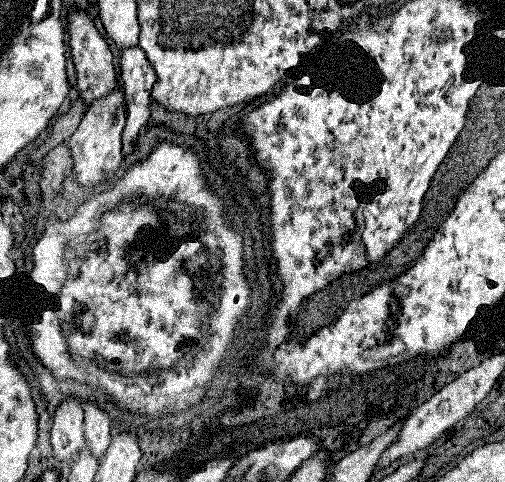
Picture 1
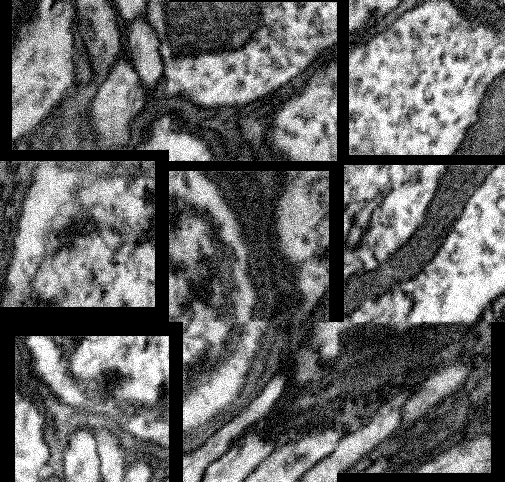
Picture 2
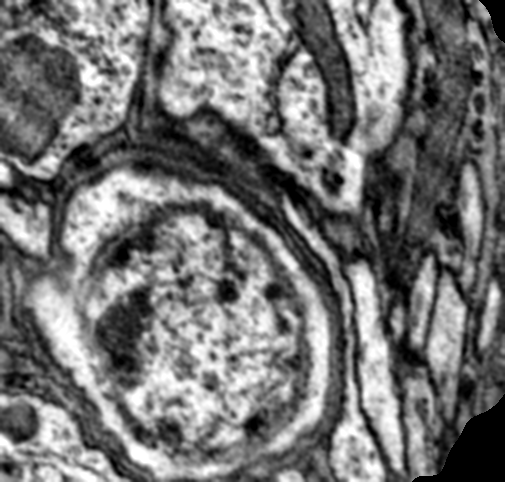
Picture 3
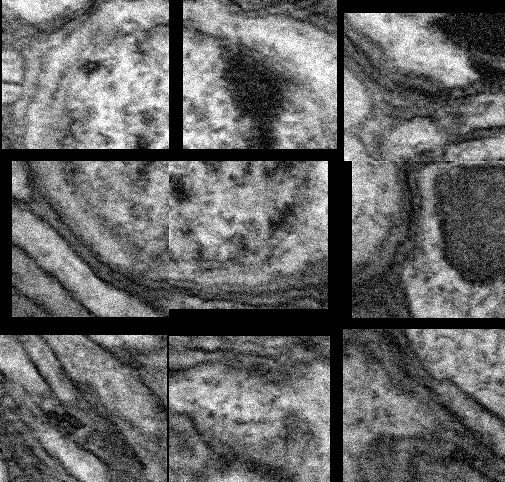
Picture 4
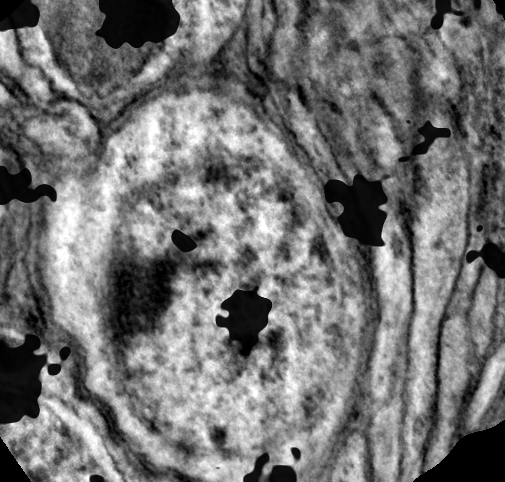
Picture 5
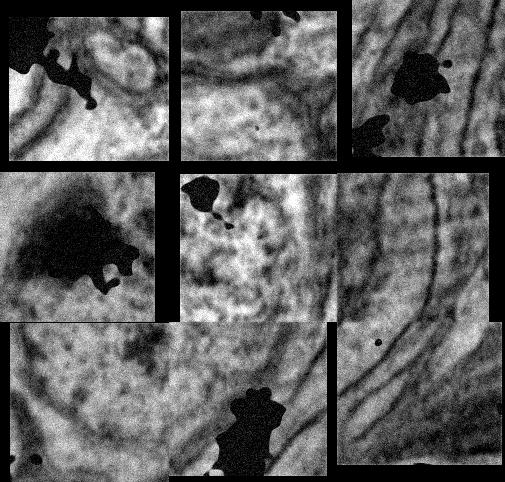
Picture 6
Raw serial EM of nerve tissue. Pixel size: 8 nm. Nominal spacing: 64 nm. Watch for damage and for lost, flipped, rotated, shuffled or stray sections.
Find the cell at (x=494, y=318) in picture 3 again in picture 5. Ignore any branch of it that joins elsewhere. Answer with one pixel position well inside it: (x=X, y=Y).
(x=497, y=365)

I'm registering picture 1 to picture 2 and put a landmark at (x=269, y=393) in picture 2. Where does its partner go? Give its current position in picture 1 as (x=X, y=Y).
(x=255, y=393)

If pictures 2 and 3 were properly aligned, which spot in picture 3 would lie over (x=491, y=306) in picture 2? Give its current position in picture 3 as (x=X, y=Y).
(x=431, y=85)

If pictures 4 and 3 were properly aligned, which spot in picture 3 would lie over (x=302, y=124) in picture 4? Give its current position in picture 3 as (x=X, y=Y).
(x=105, y=281)

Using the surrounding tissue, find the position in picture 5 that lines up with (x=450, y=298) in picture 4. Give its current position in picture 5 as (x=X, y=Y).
(x=190, y=22)

